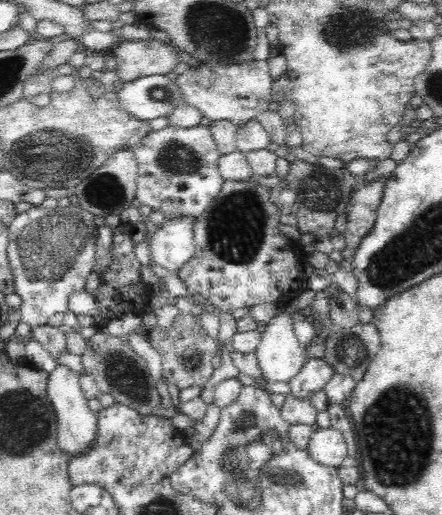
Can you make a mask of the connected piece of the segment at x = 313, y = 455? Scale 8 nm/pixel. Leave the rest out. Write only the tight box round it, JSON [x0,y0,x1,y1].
[307,427,349,468]

